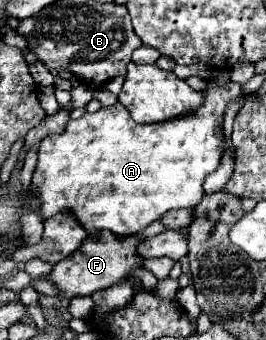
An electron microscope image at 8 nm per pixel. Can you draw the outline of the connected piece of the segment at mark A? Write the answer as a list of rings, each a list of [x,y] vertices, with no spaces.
[[[229,83],[225,87],[219,87],[219,85],[209,85],[205,91],[205,103],[203,107],[199,107],[197,111],[193,113],[187,113],[183,117],[177,117],[177,119],[171,119],[171,121],[163,121],[163,123],[151,123],[151,125],[139,125],[131,119],[129,111],[121,105],[121,103],[115,103],[111,107],[101,107],[97,113],[85,113],[81,119],[77,121],[71,121],[65,125],[65,131],[59,133],[59,135],[47,135],[41,143],[39,143],[39,159],[37,159],[37,165],[35,165],[35,171],[33,171],[33,177],[31,177],[31,185],[35,187],[35,193],[39,195],[39,215],[43,221],[47,221],[49,217],[57,215],[57,213],[71,213],[79,225],[87,231],[89,237],[97,237],[101,231],[111,231],[115,237],[119,239],[125,239],[125,237],[137,237],[145,231],[147,225],[151,225],[153,221],[159,221],[163,217],[163,213],[171,211],[171,209],[181,209],[181,207],[195,207],[199,203],[199,199],[203,197],[203,179],[213,173],[217,167],[219,167],[219,161],[221,161],[221,151],[219,151],[219,127],[221,127],[221,121],[223,121],[223,111],[225,111],[225,105],[233,103],[233,101],[245,101],[247,97],[241,97],[241,87],[237,83]]]

